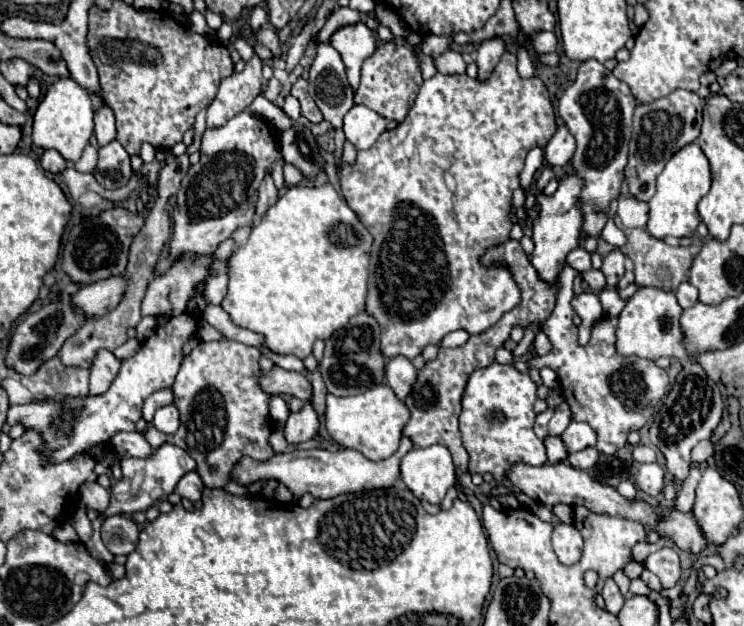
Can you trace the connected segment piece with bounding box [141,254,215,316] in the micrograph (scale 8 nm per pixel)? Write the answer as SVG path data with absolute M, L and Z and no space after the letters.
M213 254L209 256L181 256L181 260L175 260L169 272L165 272L161 278L153 278L147 286L145 298L141 302L141 314L143 316L177 316L185 312L187 302L195 294L195 286L205 282L213 264Z

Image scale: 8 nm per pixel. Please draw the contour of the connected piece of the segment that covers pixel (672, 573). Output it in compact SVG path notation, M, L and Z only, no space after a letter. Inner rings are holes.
M665 546L645 558L645 568L659 576L663 588L673 588L679 582L681 568L679 568L679 556L671 546Z

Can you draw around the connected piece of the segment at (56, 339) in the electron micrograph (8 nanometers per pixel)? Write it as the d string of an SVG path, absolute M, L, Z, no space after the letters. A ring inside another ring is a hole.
M65 296L61 300L53 300L49 302L47 306L39 308L37 312L29 314L17 328L15 328L15 334L11 338L11 344L9 344L9 350L7 350L7 366L17 370L19 374L33 374L41 362L53 358L63 342L73 336L73 332L77 332L77 328L81 328L81 324L85 324L85 320L81 320L81 316L77 316L77 312L73 312L73 304L69 304L73 296Z

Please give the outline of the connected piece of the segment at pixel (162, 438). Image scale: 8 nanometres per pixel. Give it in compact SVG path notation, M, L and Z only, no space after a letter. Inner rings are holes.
M149 426L149 428L147 428L145 438L147 438L147 442L149 442L153 448L159 448L161 444L165 444L165 442L169 442L169 440L171 440L171 438L169 438L169 436L165 436L163 432L157 432L157 428L153 428L153 426Z

